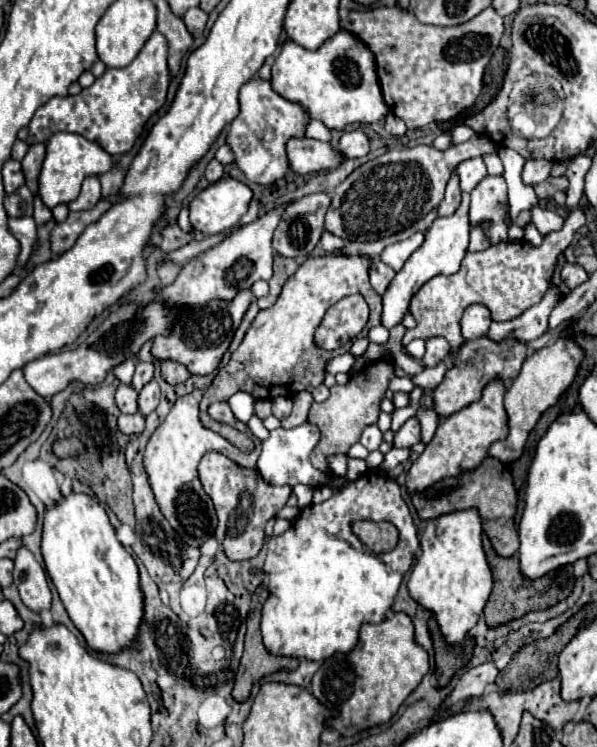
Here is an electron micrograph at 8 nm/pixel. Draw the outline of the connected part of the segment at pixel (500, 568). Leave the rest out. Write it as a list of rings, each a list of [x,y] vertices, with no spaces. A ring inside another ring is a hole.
[[[483,537],[483,549],[485,549],[485,555],[487,555],[487,561],[489,561],[489,567],[493,571],[493,591],[491,591],[491,599],[487,601],[487,607],[485,607],[485,619],[487,619],[487,625],[501,625],[501,623],[507,623],[511,619],[517,619],[521,615],[525,615],[527,611],[531,609],[545,609],[545,607],[551,607],[555,605],[553,601],[561,601],[561,589],[563,589],[563,599],[571,593],[573,589],[573,583],[575,583],[575,577],[573,577],[573,565],[565,565],[563,567],[563,585],[561,585],[561,569],[555,569],[539,579],[527,579],[521,569],[519,569],[519,557],[513,555],[513,557],[501,557],[501,555],[495,555],[491,543],[487,537]]]

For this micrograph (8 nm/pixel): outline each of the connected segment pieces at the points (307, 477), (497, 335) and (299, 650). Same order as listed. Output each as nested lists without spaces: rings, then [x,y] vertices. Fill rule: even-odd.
[[[309,421],[292,429],[279,427],[275,431],[271,431],[269,437],[263,441],[263,449],[261,449],[261,455],[257,461],[257,469],[259,469],[261,477],[271,485],[291,485],[291,487],[295,487],[297,483],[305,483],[311,487],[333,485],[335,475],[315,469],[309,461],[309,453],[313,451],[317,441],[319,441],[319,429]]]
[[[551,283],[539,305],[527,309],[523,315],[511,319],[511,321],[503,321],[503,323],[493,321],[487,335],[495,341],[501,341],[509,335],[519,341],[527,341],[527,343],[533,339],[539,339],[541,335],[547,333],[549,315],[555,309],[555,305],[561,301],[561,297],[563,297],[561,289],[555,283]]]
[[[367,471],[367,475],[359,477],[357,481],[349,481],[347,487],[339,489],[325,503],[309,505],[301,509],[299,517],[291,523],[291,527],[283,535],[271,537],[267,543],[267,559],[263,569],[267,573],[269,599],[263,605],[263,619],[261,619],[261,633],[265,647],[273,655],[305,657],[313,661],[327,659],[337,651],[341,653],[351,651],[359,639],[359,627],[363,623],[381,623],[387,617],[403,575],[412,568],[417,549],[419,549],[417,527],[413,523],[409,505],[401,497],[401,487],[397,485],[397,481],[377,471]],[[355,507],[395,507],[395,527],[399,529],[399,543],[393,551],[380,555],[357,551],[347,541],[329,535],[331,531],[327,531],[323,523],[335,523],[335,519],[359,521],[359,511],[355,511]]]

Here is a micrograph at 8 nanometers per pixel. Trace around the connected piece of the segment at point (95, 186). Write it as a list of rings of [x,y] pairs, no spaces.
[[[91,175],[83,181],[83,187],[81,187],[81,193],[79,197],[69,203],[69,209],[71,211],[85,211],[85,209],[91,209],[95,207],[95,203],[101,199],[101,183],[99,183],[99,177]]]

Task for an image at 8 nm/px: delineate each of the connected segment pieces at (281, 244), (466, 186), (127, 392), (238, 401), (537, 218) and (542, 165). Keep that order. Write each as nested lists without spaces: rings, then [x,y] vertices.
[[[313,193],[291,203],[273,235],[273,249],[283,257],[307,257],[321,239],[331,199]]]
[[[473,157],[473,159],[459,163],[457,173],[461,177],[461,191],[469,193],[487,175],[487,169],[485,169],[485,163],[481,157]]]
[[[119,385],[115,401],[121,413],[137,413],[137,391],[131,385]]]
[[[237,391],[235,395],[231,395],[229,399],[229,407],[235,413],[235,417],[243,423],[249,421],[249,417],[253,415],[253,405],[255,405],[255,397],[247,395],[247,391]]]
[[[533,207],[531,209],[531,221],[535,223],[535,227],[539,229],[539,233],[545,237],[553,231],[559,231],[565,223],[565,219],[551,209],[541,209],[541,207]]]
[[[529,159],[529,161],[525,161],[525,167],[523,167],[521,175],[523,175],[523,183],[525,185],[535,187],[537,183],[549,179],[549,175],[551,175],[551,161]]]

